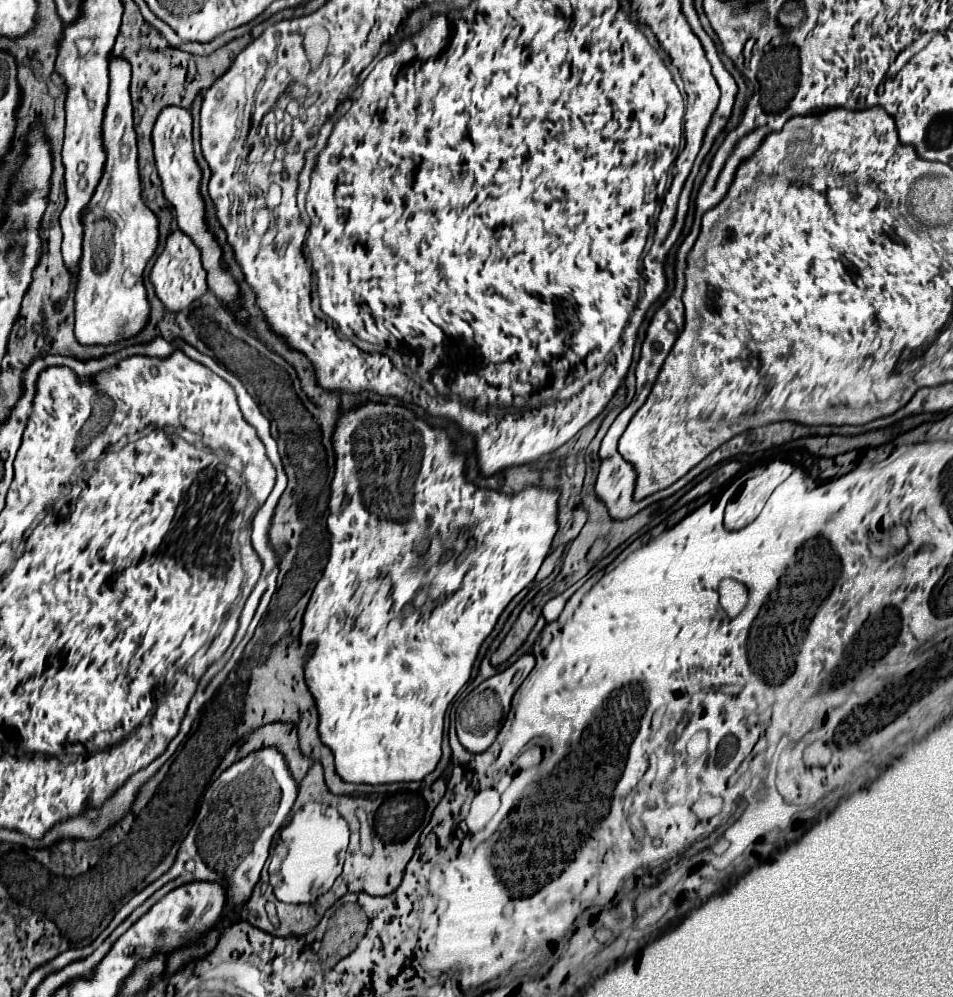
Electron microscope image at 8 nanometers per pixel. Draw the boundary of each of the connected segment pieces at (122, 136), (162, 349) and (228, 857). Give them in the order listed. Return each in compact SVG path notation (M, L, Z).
M111 57L109 77L109 107L105 109L103 123L107 163L83 215L83 257L75 283L75 339L81 345L115 345L145 329L151 305L143 285L143 271L159 245L157 215L141 199L137 141L129 97L131 65L121 57Z
M155 339L155 341L147 343L147 347L149 347L147 357L159 357L159 359L167 359L167 357L171 355L171 351L173 351L175 347L179 347L179 345L175 345L175 343L167 343L165 339Z
M265 747L233 763L205 793L195 823L177 853L177 863L183 869L179 869L177 879L165 885L165 891L169 893L193 881L215 881L225 887L225 911L241 909L259 881L259 873L269 857L267 849L291 811L295 797L297 783L275 747Z

